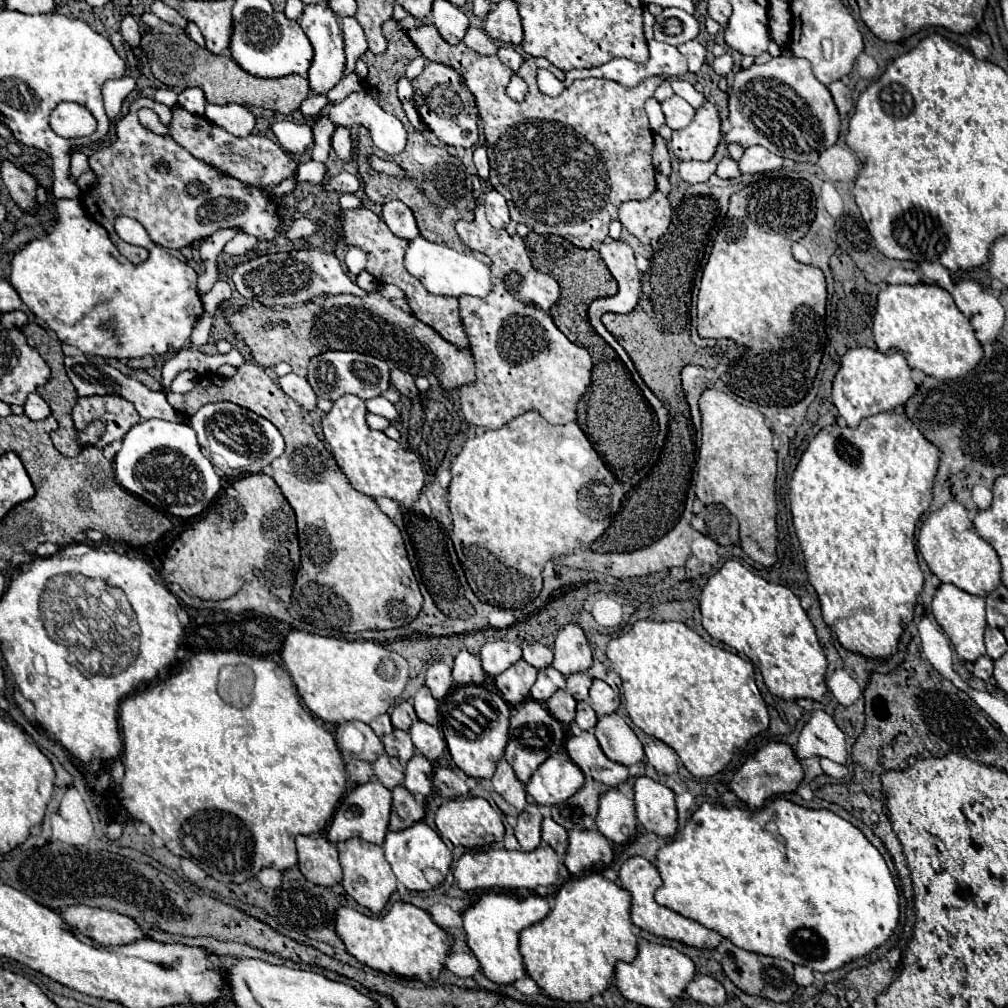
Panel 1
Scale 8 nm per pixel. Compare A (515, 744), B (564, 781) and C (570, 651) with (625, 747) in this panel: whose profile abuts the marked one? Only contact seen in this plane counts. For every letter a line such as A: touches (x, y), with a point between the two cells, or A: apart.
A: apart
B: apart
C: apart

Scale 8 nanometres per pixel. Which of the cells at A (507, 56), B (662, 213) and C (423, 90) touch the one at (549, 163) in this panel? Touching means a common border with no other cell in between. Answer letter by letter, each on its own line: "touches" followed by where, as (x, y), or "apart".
A: touches (504, 64)
B: touches (633, 199)
C: touches (463, 82)

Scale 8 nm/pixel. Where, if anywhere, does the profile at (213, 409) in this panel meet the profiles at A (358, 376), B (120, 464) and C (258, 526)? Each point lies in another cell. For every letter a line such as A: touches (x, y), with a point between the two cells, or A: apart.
A: apart
B: touches (201, 450)
C: touches (253, 473)

